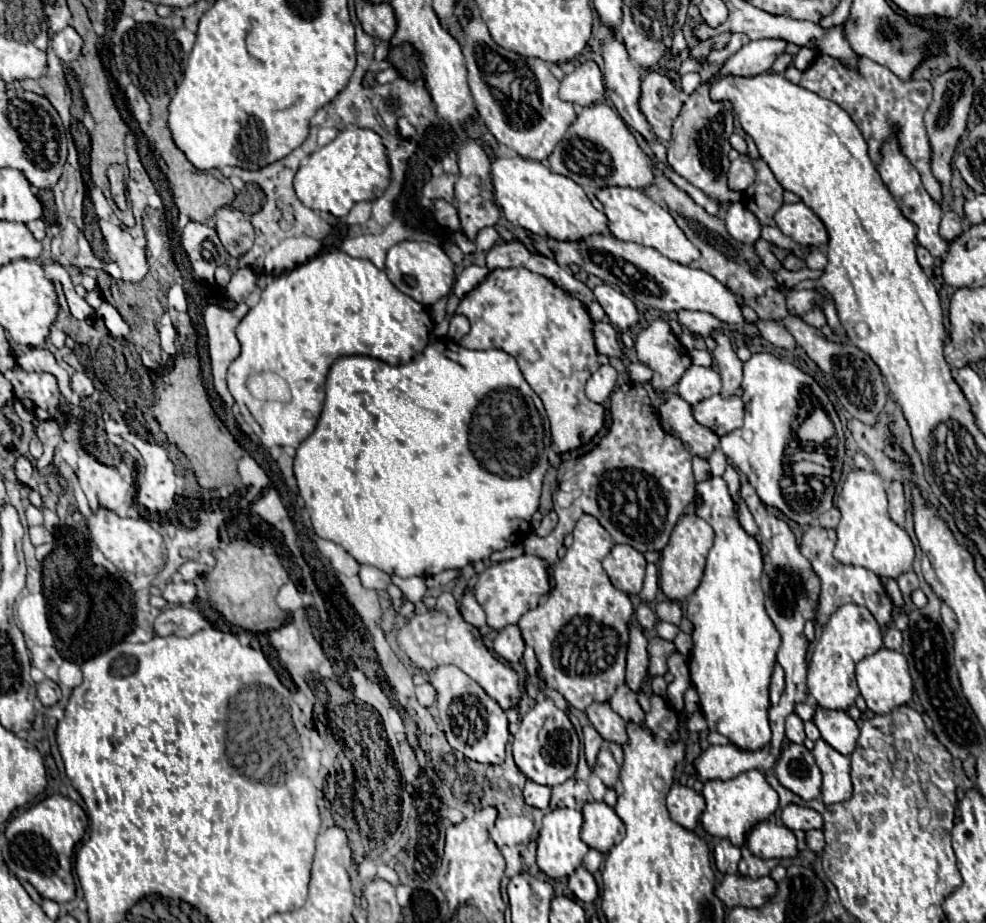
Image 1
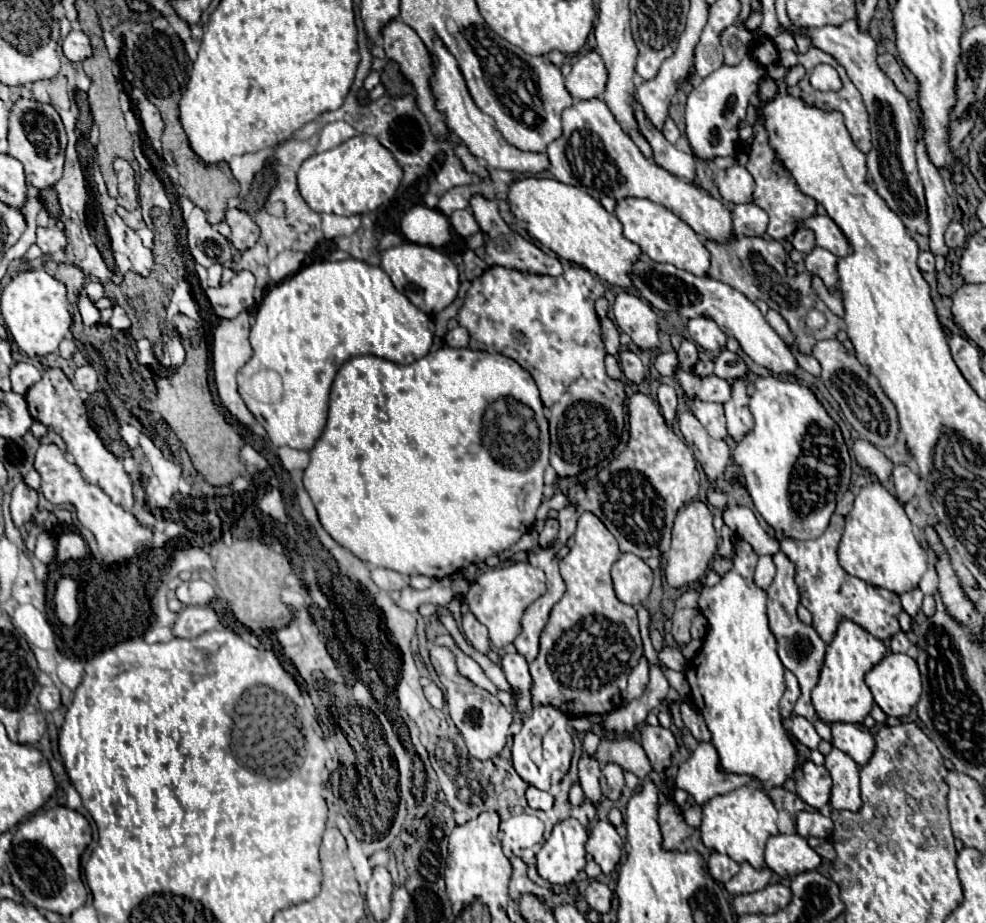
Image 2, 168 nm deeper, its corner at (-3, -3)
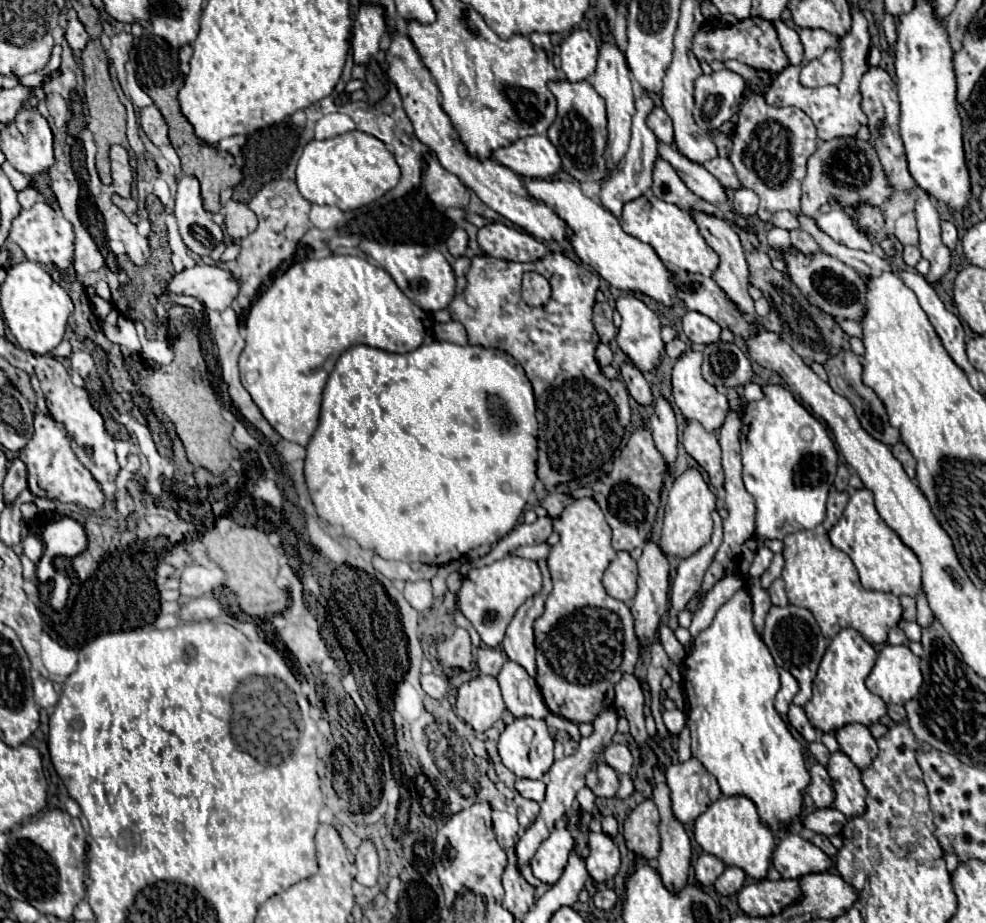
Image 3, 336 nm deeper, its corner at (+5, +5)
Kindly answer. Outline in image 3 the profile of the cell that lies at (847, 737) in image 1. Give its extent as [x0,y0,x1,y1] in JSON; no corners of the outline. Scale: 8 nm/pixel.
[835,724,877,770]

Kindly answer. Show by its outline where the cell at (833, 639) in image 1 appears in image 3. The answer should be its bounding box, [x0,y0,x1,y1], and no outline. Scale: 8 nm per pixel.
[805,628,885,732]

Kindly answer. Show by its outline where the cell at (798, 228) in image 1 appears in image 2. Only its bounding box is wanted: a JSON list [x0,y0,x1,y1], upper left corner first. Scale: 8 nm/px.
[799,214,853,258]

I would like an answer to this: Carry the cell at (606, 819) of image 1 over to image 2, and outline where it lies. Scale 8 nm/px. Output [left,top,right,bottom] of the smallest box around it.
[587,820,625,874]

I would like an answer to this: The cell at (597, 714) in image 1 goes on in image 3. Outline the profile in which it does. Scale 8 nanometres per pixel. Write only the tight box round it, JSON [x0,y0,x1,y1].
[603,742,633,774]

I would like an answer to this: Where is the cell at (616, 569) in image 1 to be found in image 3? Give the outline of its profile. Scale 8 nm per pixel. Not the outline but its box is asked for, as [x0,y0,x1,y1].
[603,552,637,602]

